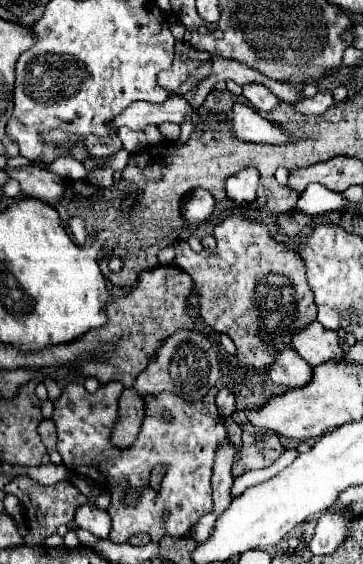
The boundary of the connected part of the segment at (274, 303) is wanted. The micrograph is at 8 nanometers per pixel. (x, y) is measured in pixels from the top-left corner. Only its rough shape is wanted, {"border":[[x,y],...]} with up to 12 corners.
{"border":[[257,168],[227,178],[237,212],[215,252],[173,248],[201,318],[267,374],[315,320],[305,264],[247,216]]}

